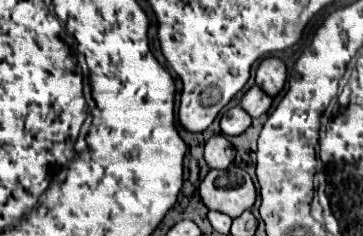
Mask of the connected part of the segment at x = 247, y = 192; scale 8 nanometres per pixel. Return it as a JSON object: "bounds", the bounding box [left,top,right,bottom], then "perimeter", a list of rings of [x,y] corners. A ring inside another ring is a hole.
{"bounds":[199,164,255,218],"perimeter":[[[231,164],[227,170],[209,170],[199,186],[201,200],[209,210],[219,210],[237,218],[241,212],[249,210],[255,202],[255,186],[251,176]]]}

